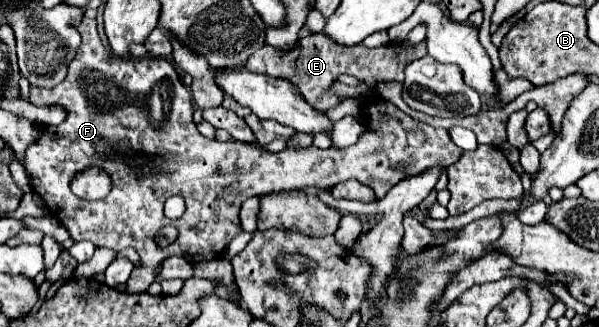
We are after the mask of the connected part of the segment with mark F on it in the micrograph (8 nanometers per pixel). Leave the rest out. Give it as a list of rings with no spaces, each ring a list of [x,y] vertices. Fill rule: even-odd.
[[[90,18],[82,20],[82,28],[78,30],[82,32],[82,44],[78,56],[70,62],[66,80],[52,90],[30,88],[30,102],[34,106],[60,104],[68,110],[68,118],[60,126],[42,128],[40,140],[24,152],[24,166],[30,174],[32,190],[46,202],[48,212],[64,224],[76,242],[90,240],[96,246],[116,244],[106,248],[114,252],[134,248],[140,254],[140,266],[134,268],[126,282],[126,292],[146,292],[156,280],[154,272],[166,256],[176,254],[190,264],[220,258],[232,238],[242,232],[240,208],[250,196],[304,186],[332,188],[354,178],[370,186],[378,198],[384,198],[406,176],[414,176],[436,164],[448,166],[448,190],[452,194],[448,202],[450,216],[468,212],[490,198],[508,200],[524,192],[520,176],[500,148],[480,144],[474,152],[462,154],[462,148],[450,140],[448,130],[418,122],[398,106],[382,100],[370,100],[362,106],[362,120],[368,120],[368,130],[354,146],[344,150],[318,150],[308,146],[270,154],[260,146],[244,142],[208,140],[192,120],[194,102],[190,90],[166,58],[128,60],[110,54],[100,42],[96,20]],[[114,86],[128,98],[116,106],[110,104]],[[154,88],[168,88],[168,106],[164,106],[166,112],[162,112],[162,118],[150,118],[148,100]],[[86,166],[104,166],[110,172],[114,184],[106,200],[84,202],[72,194],[70,180]],[[452,170],[458,172],[452,176]],[[174,194],[186,200],[186,212],[180,220],[168,220],[162,214],[166,198]],[[166,224],[178,230],[178,240],[162,248],[156,244],[156,234]]]

